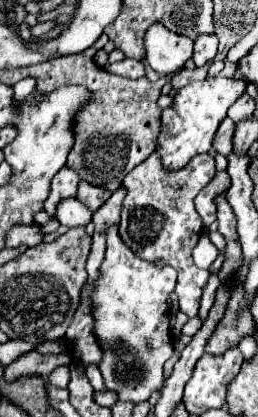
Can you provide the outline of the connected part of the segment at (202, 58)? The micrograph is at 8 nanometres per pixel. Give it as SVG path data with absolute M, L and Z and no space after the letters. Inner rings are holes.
M198 36L198 40L194 40L192 60L196 62L196 66L206 66L214 60L216 50L218 50L218 38L216 36Z

